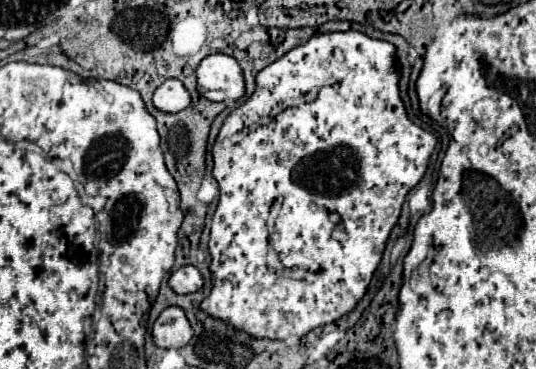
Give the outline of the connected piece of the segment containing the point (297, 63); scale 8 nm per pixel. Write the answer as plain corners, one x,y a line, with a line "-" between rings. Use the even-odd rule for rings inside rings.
356,30
330,32
330,34
312,36
306,44
296,46
294,50
290,50
288,54
284,54
282,58
266,66
262,72
258,72
254,94
246,100
246,104
238,106
226,118
212,148
214,178
218,180
220,202
212,218
212,230
210,230
210,242
208,242
210,254
212,254
210,270
214,274
214,286
210,296
202,302
202,308
206,308
210,316
218,316
220,320
234,324
234,328
246,328
250,336
284,340
288,336
304,336
316,326
324,326
342,318
346,312
354,310
358,300
366,294
372,274
376,266
380,264
390,230
398,222
400,208
408,192
422,180
428,166
428,158
436,146
436,138
430,132
416,126
414,122
410,122
410,118
406,116
406,110
398,96
400,74
394,68
394,62
396,62
394,54
396,54
396,48
390,42
368,38
362,32
356,32
-
268,250
274,250
278,254
284,266
282,270
274,270
270,266
270,262
266,260
-
294,270
300,270
300,274
312,274
312,282
306,282
304,278
294,280
282,274
282,272
294,272

